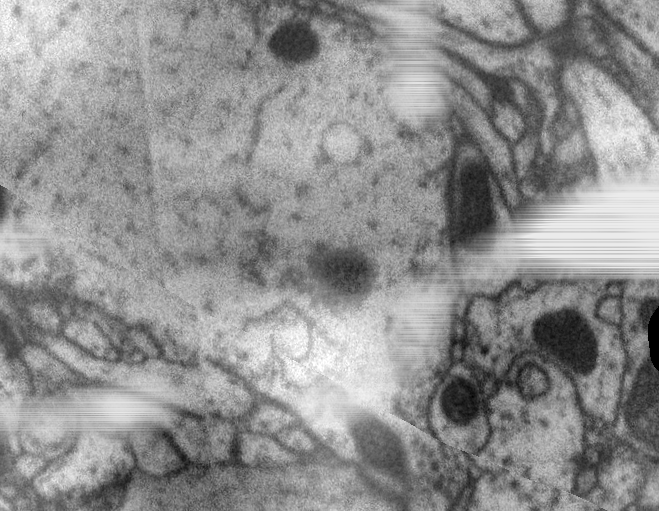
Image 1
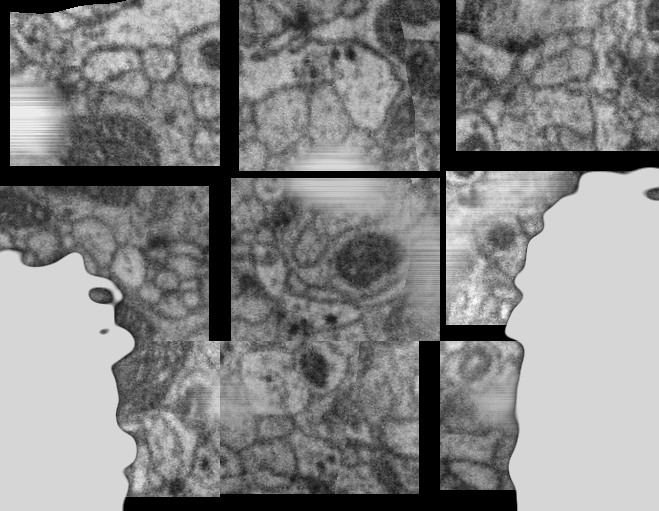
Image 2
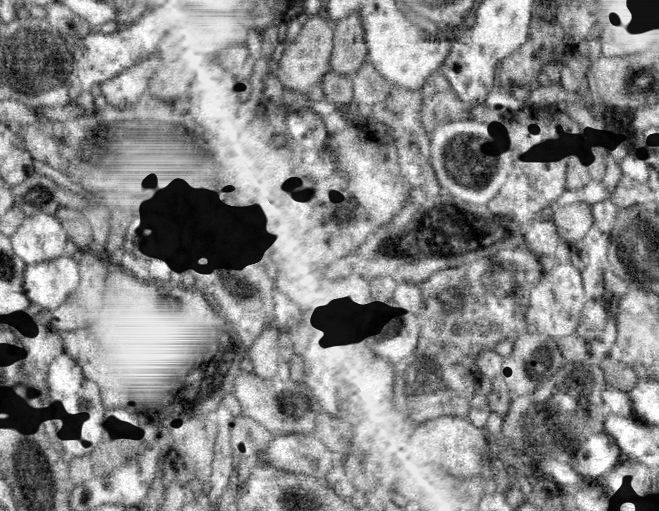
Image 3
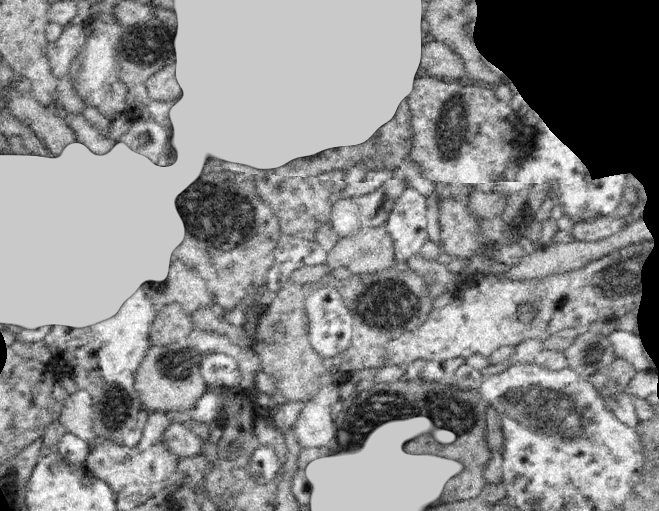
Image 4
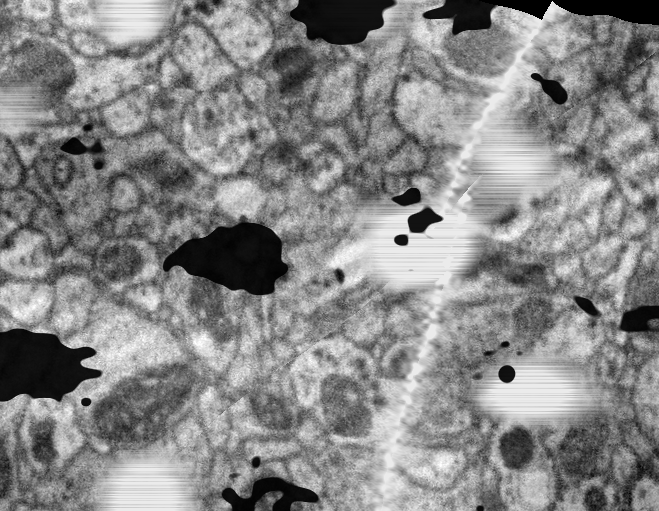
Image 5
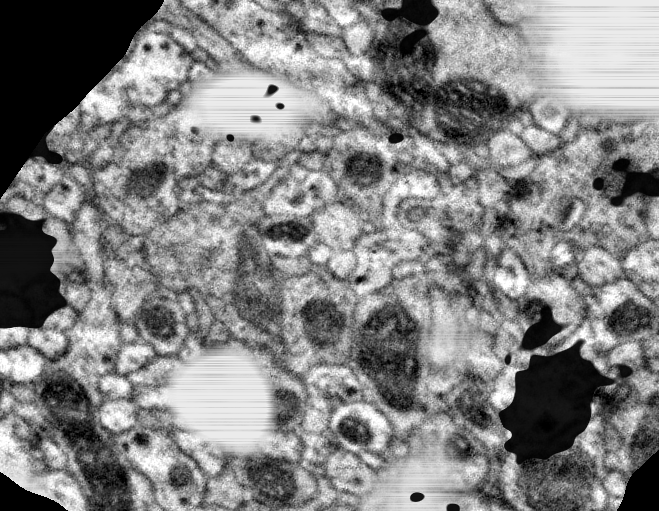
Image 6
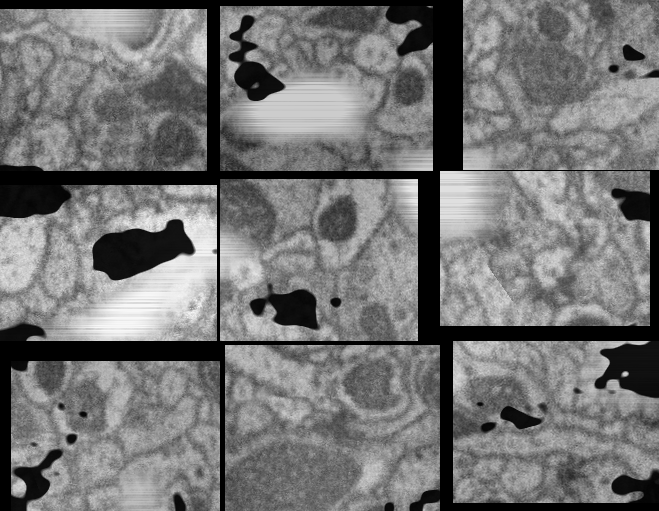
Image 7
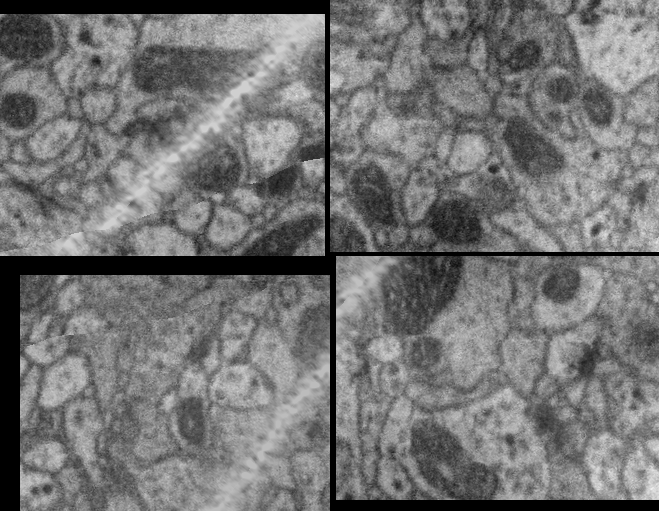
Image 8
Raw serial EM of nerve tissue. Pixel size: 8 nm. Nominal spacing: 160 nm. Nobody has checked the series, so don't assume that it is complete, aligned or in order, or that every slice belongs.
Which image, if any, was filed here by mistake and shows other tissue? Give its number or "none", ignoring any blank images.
1

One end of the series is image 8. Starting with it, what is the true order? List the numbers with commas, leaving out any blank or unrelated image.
8, 4, 6, 2, 7, 3, 5

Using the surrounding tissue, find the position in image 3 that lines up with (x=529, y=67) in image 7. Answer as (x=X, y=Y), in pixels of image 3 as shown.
(x=559, y=419)

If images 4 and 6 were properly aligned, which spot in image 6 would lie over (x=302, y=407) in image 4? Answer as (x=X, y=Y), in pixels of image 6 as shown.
(x=495, y=174)

